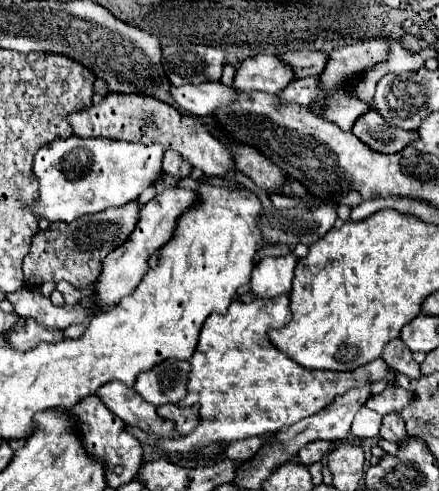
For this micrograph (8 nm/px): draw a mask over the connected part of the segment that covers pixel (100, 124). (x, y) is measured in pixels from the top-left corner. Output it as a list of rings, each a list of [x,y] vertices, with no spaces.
[[[111,92],[101,104],[93,104],[85,110],[73,112],[71,116],[67,116],[67,120],[79,138],[103,136],[111,140],[125,140],[125,142],[139,142],[139,144],[161,144],[165,150],[179,152],[193,168],[199,168],[205,176],[221,178],[229,168],[233,168],[233,156],[229,148],[223,146],[217,138],[213,138],[203,124],[143,94]]]

